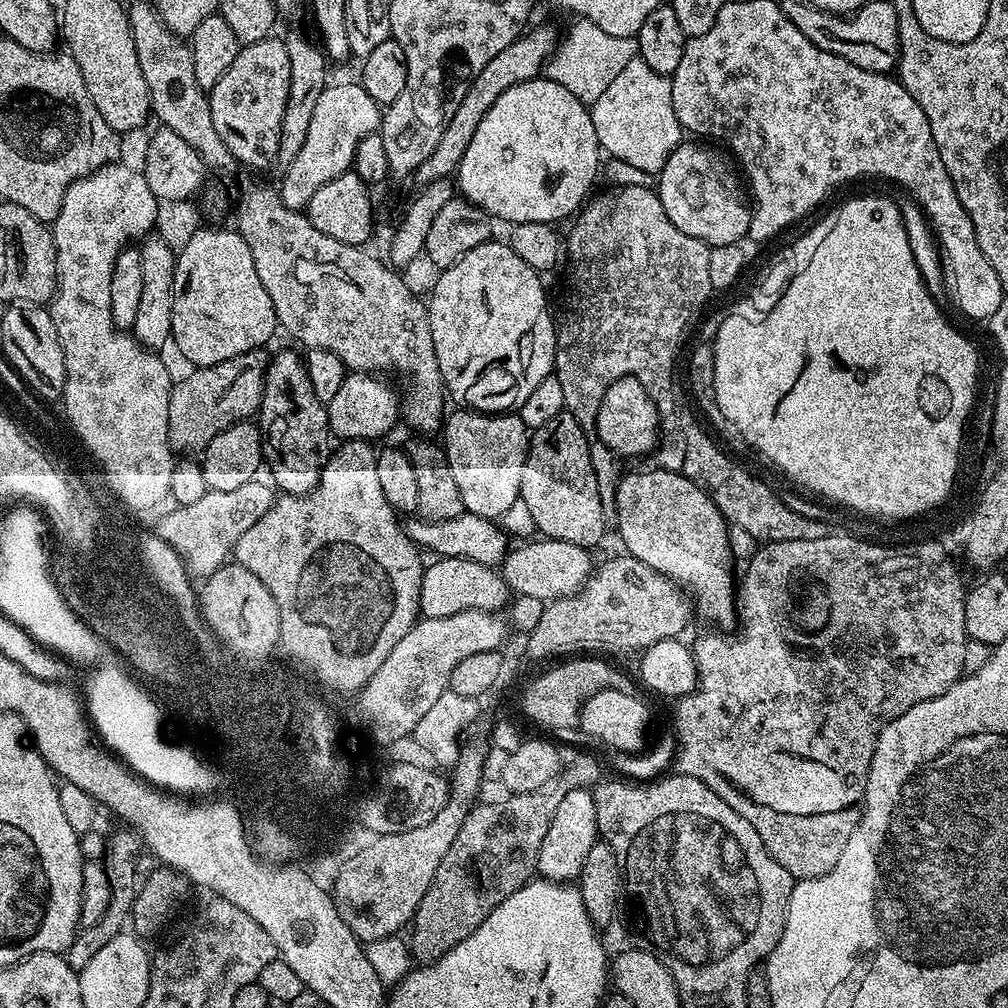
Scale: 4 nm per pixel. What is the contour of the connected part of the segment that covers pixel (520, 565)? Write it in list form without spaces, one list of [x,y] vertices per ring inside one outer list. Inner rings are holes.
[[[532,538],[519,546],[513,547],[502,561],[502,575],[509,593],[517,596],[529,595],[545,602],[560,600],[577,592],[594,571],[593,553],[582,546],[547,538]]]

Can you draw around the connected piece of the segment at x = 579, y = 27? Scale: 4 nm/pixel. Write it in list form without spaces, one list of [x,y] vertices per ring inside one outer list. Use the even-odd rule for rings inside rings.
[[[581,17],[572,23],[565,40],[563,37],[562,43],[545,64],[544,74],[548,80],[566,87],[570,94],[590,106],[618,78],[619,71],[639,55],[639,48],[635,37],[606,34],[590,19]]]

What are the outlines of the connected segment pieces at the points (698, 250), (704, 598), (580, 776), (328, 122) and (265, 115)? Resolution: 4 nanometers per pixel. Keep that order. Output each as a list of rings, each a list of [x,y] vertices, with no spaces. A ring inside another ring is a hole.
[[[628,184],[595,196],[575,213],[568,236],[566,232],[566,260],[572,265],[568,268],[564,317],[559,317],[556,330],[554,365],[554,375],[562,382],[564,411],[589,434],[596,431],[598,406],[615,380],[623,376],[654,378],[650,374],[674,374],[680,343],[692,319],[714,292],[710,286],[709,245],[682,234],[666,218],[666,210],[662,210],[662,202],[653,189],[651,192],[640,184]]]
[[[652,468],[649,472],[625,471],[616,487],[614,527],[620,531],[621,542],[629,543],[627,555],[638,558],[638,562],[646,562],[650,570],[658,570],[658,574],[680,585],[690,597],[698,616],[709,620],[712,623],[709,625],[728,630],[737,623],[734,580],[732,584],[732,544],[728,541],[730,524],[721,516],[718,506],[707,492],[699,489],[683,472],[667,472],[664,468]]]
[[[576,756],[561,767],[554,780],[536,792],[508,794],[505,800],[493,804],[477,803],[462,822],[458,838],[446,850],[446,858],[438,862],[438,870],[418,906],[410,928],[411,955],[421,965],[432,964],[458,946],[462,938],[474,934],[493,908],[537,875],[538,850],[542,850],[542,838],[550,830],[558,802],[570,790],[591,789],[601,780],[600,764],[594,757]]]
[[[359,82],[352,84],[329,83],[318,94],[318,103],[314,106],[314,114],[310,118],[310,126],[306,133],[306,142],[302,142],[302,150],[298,150],[298,158],[283,169],[278,191],[280,200],[287,208],[307,209],[310,198],[314,198],[317,190],[322,190],[326,182],[334,182],[343,172],[352,167],[352,159],[356,153],[358,142],[371,132],[377,131],[382,119],[382,108],[366,94]]]
[[[276,39],[243,45],[230,70],[226,70],[226,74],[218,78],[218,86],[208,92],[210,118],[214,118],[218,138],[236,161],[252,168],[268,168],[276,164],[280,131],[284,128],[282,114],[290,94],[290,54],[284,40]]]

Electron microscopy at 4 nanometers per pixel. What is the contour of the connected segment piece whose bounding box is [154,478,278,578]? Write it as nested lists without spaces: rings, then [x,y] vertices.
[[[257,478],[246,482],[246,486],[238,486],[238,490],[214,490],[202,494],[199,502],[190,502],[190,506],[185,508],[173,507],[173,512],[168,512],[154,527],[157,536],[161,536],[170,544],[184,563],[185,569],[192,578],[206,578],[210,574],[214,574],[214,570],[218,570],[225,562],[235,553],[238,538],[242,538],[242,534],[246,534],[246,530],[250,530],[250,526],[254,526],[254,522],[258,522],[258,518],[262,518],[262,514],[266,514],[266,510],[270,510],[275,506],[278,499],[278,492],[271,483],[263,484],[263,479]]]

